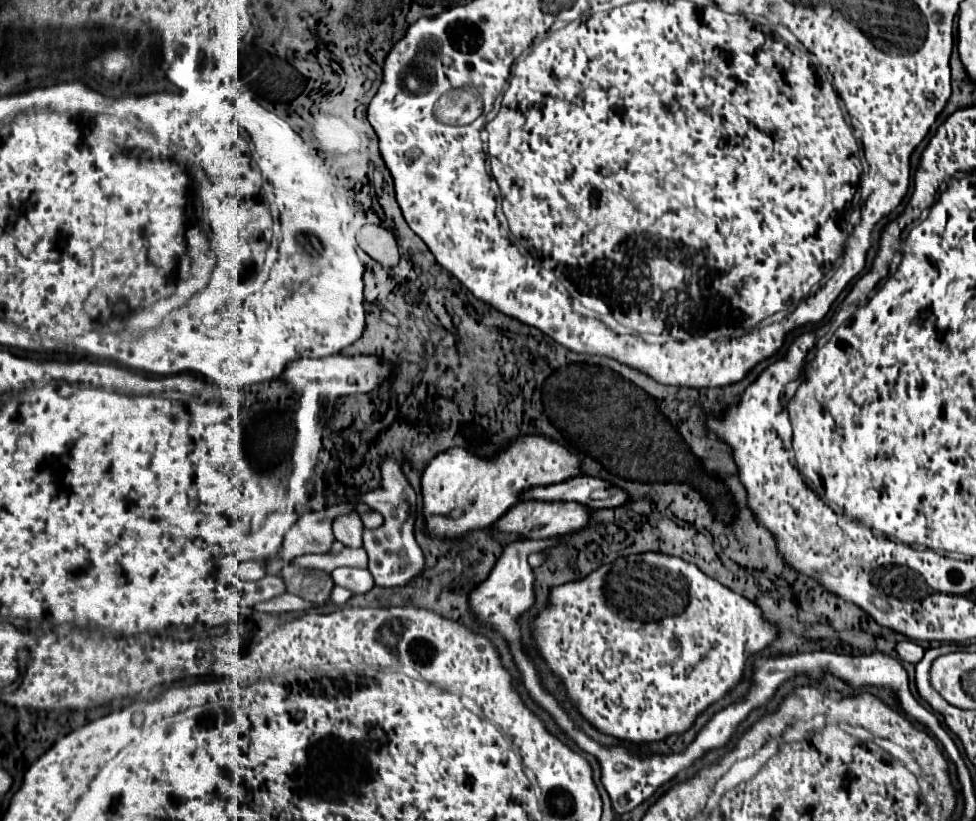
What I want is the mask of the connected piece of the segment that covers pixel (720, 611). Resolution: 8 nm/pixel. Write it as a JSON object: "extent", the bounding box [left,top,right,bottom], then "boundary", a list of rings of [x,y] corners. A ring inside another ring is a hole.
{"extent":[533,553,779,743],"boundary":[[[643,553],[643,555],[631,555],[627,559],[619,557],[615,563],[601,565],[597,571],[593,571],[589,577],[585,577],[581,581],[573,581],[573,583],[555,587],[551,591],[551,605],[535,619],[533,631],[535,631],[535,641],[539,643],[547,665],[551,667],[553,673],[557,673],[561,677],[563,687],[567,689],[569,697],[573,699],[577,711],[591,725],[595,725],[599,731],[603,731],[607,735],[615,735],[619,739],[627,739],[627,741],[635,741],[635,743],[659,741],[659,739],[665,739],[667,735],[687,731],[693,725],[695,717],[703,709],[707,709],[711,703],[719,701],[729,689],[733,689],[743,677],[747,657],[753,653],[759,653],[761,649],[767,647],[767,643],[775,641],[779,629],[773,623],[763,621],[761,609],[755,603],[751,603],[749,599],[723,587],[715,579],[701,573],[695,565],[691,565],[679,557],[667,557],[661,553]]]}

